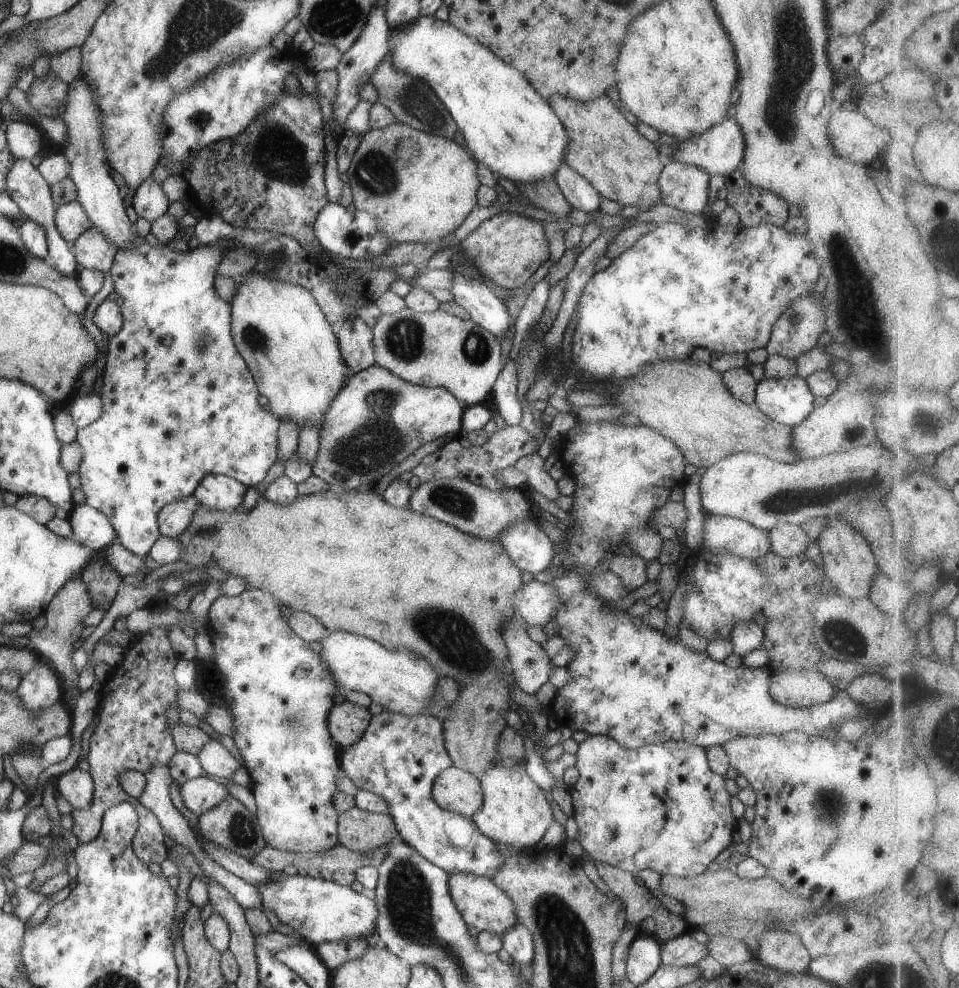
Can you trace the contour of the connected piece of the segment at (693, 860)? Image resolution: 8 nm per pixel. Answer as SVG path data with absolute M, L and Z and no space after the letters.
M588 735L587 738L579 744L579 749L575 754L577 756L576 768L580 776L577 782L569 787L569 795L573 800L573 818L578 824L577 839L582 848L596 863L604 863L615 866L616 868L637 875L644 868L656 870L661 876L674 875L679 877L693 877L704 872L708 864L718 856L722 850L732 844L732 839L736 830L740 828L737 819L732 815L730 809L731 795L726 789L724 776L715 773L708 764L707 752L702 747L688 744L682 741L666 741L663 743L642 745L640 748L627 749L609 736Z

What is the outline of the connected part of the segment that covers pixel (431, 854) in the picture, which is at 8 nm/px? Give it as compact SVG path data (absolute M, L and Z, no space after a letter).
M384 709L380 714L372 715L363 738L350 748L341 750L340 768L354 782L358 790L376 793L388 804L387 814L393 818L396 830L426 860L434 863L448 874L455 872L474 873L478 876L493 877L501 869L504 860L497 851L496 843L484 836L470 817L443 809L432 794L434 779L445 768L453 765L446 752L443 722L440 716L418 715L407 717Z

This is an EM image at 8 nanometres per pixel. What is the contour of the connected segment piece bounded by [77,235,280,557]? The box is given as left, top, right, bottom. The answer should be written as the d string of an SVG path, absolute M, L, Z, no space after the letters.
M136 235L135 245L132 245L129 249L117 250L109 270L115 282L114 291L124 298L121 306L123 325L118 334L109 337L107 340L107 357L104 360L106 369L104 370L101 389L102 414L92 424L77 429L77 442L83 448L82 462L78 474L81 478L80 489L84 493L86 504L103 512L116 531L116 541L122 543L122 546L130 552L141 557L149 554L152 545L161 535L157 516L162 507L172 501L192 497L193 492L204 476L224 475L245 484L248 488L255 487L266 478L268 471L278 457L277 430L280 424L279 418L266 410L265 407L260 406L260 402L258 402L260 391L233 341L231 306L218 294L214 286L218 267L228 251L224 241L209 245L199 244L194 250L182 252L172 250L168 243L151 246L146 241L146 237Z

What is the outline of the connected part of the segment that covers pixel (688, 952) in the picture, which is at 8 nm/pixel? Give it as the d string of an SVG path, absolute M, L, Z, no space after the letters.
M691 931L661 944L661 961L664 966L678 968L694 967L698 964L699 960L702 960L702 958L707 955L708 952L706 944L700 943L698 936L694 935Z

